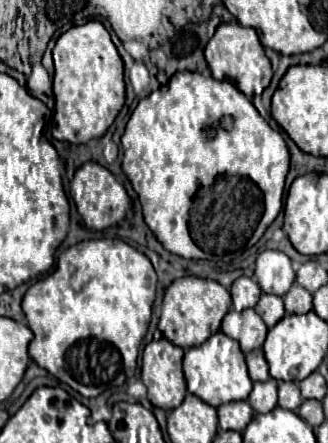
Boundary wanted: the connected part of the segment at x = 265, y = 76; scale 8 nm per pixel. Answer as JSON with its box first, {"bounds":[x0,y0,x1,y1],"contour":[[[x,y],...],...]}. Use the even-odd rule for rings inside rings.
{"bounds":[205,24,273,98],"contour":[[[221,24],[217,28],[217,32],[213,34],[213,38],[209,40],[209,44],[205,46],[205,58],[213,72],[213,78],[231,82],[247,98],[260,95],[269,86],[271,76],[273,76],[271,62],[265,56],[265,50],[259,42],[257,32],[253,28],[245,28],[241,24]],[[253,86],[255,86],[255,90],[253,90]]]}

